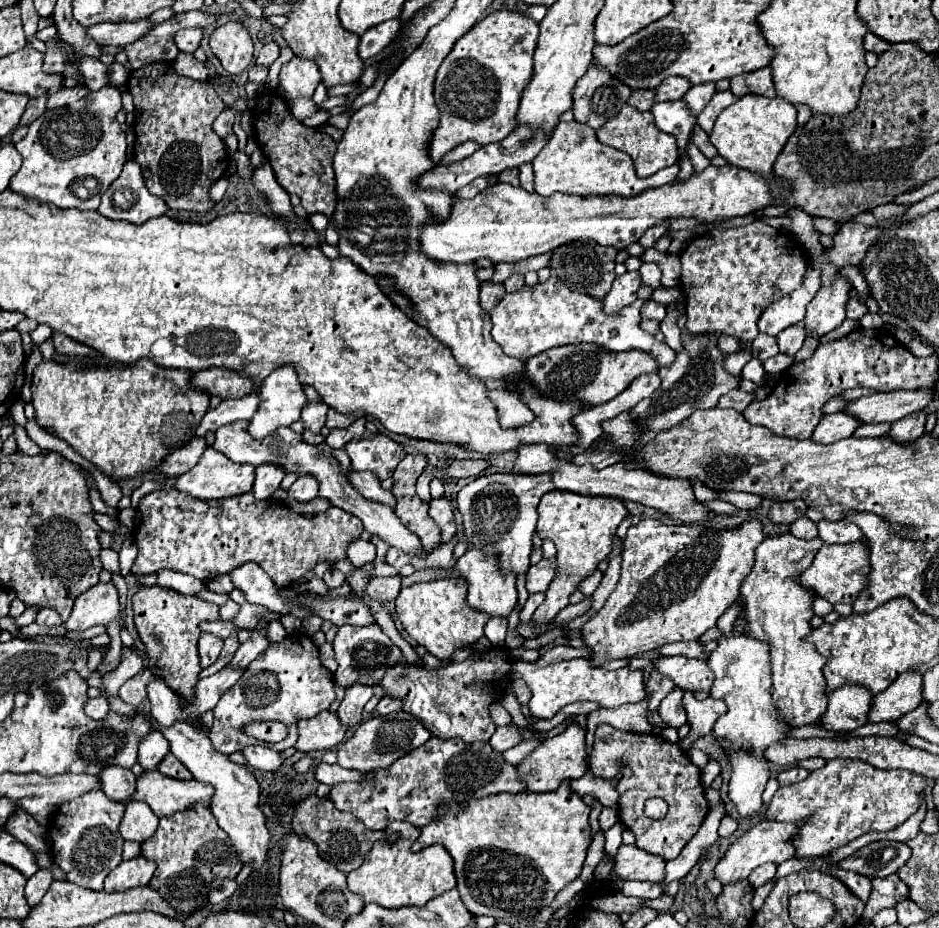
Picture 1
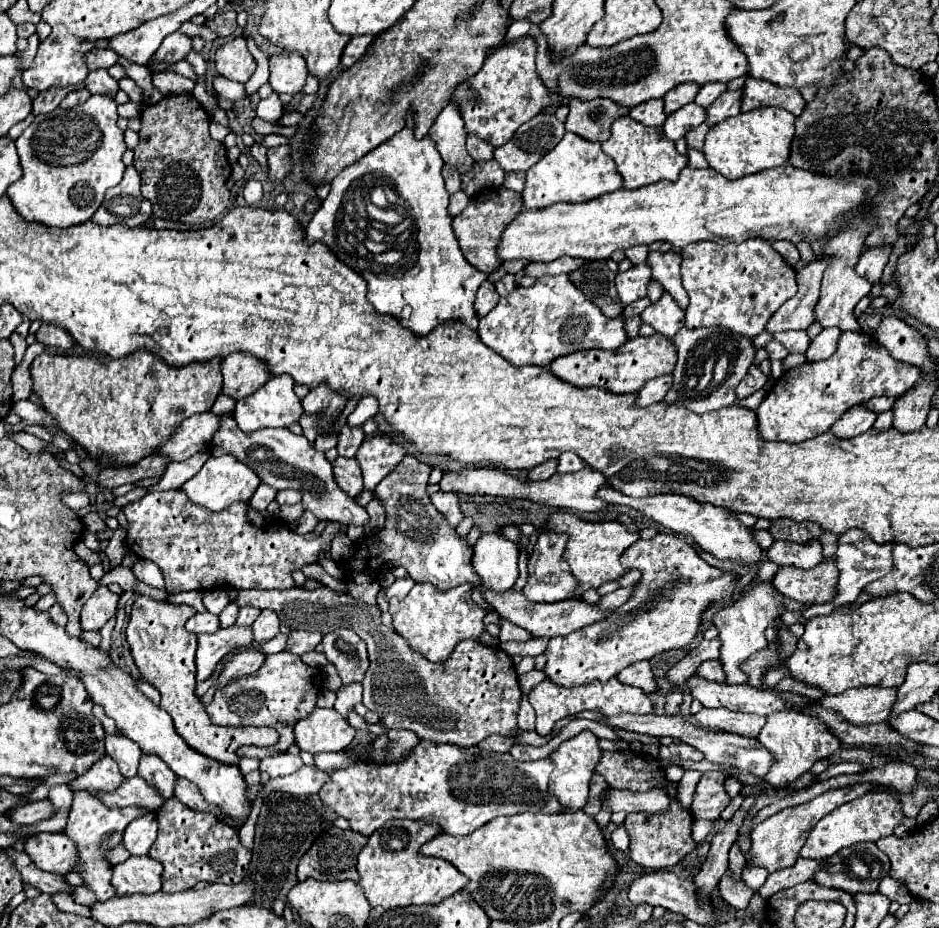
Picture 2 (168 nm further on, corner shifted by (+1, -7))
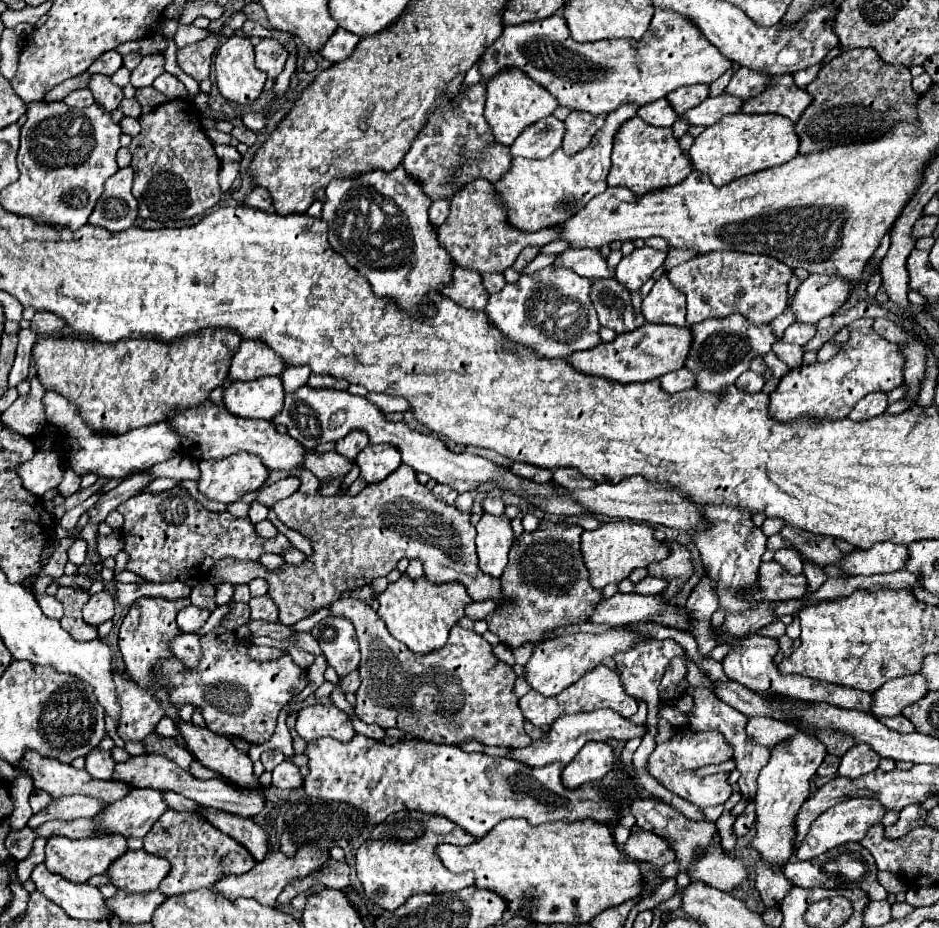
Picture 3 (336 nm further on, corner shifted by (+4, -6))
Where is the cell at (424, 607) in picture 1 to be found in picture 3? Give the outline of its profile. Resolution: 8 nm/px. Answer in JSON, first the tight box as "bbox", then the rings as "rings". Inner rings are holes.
{"bbox":[378,576,474,654],"rings":[[[402,576],[398,582],[388,584],[386,592],[378,596],[378,602],[378,614],[386,622],[390,634],[406,644],[412,652],[430,654],[432,650],[440,650],[446,644],[448,632],[460,622],[460,618],[464,616],[464,608],[474,600],[458,582],[432,584],[426,578],[410,580]]]}

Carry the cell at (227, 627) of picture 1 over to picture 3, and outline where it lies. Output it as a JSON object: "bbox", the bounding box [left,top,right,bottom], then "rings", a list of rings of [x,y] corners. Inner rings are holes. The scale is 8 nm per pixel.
{"bbox":[178,606,210,632],"rings":[[[188,606],[188,608],[182,608],[178,612],[178,626],[180,626],[182,632],[198,632],[206,624],[208,616],[210,616],[208,610]]]}

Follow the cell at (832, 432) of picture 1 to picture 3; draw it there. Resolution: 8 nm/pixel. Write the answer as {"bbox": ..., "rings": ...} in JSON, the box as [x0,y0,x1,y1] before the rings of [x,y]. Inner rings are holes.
{"bbox":[848,392,888,420],"rings":[[[872,392],[868,396],[864,396],[854,408],[852,412],[848,414],[850,420],[868,420],[868,418],[874,418],[878,414],[882,414],[888,406],[888,400],[886,400],[886,394],[884,392]]]}

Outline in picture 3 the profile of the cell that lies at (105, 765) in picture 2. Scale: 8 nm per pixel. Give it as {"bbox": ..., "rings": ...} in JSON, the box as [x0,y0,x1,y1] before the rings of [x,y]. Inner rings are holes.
{"bbox":[86,748,116,780],"rings":[[[92,748],[90,754],[86,754],[86,772],[96,780],[110,780],[114,774],[114,766],[116,762],[106,750]]]}

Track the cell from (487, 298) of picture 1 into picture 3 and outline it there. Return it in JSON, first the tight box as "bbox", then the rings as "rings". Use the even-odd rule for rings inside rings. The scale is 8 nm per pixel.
{"bbox":[442,266,488,310],"rings":[[[456,266],[454,280],[450,286],[442,290],[448,298],[452,298],[456,304],[468,308],[468,310],[484,310],[488,302],[488,292],[482,286],[482,276],[472,270],[464,270]]]}

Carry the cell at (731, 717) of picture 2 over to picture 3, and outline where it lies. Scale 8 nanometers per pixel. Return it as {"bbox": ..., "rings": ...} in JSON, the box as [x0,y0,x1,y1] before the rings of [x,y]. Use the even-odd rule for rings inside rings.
{"bbox":[746,718,798,748],"rings":[[[748,718],[748,722],[746,722],[746,736],[752,742],[762,744],[766,748],[776,746],[778,742],[790,738],[794,732],[798,732],[796,726],[778,722],[774,718]]]}

